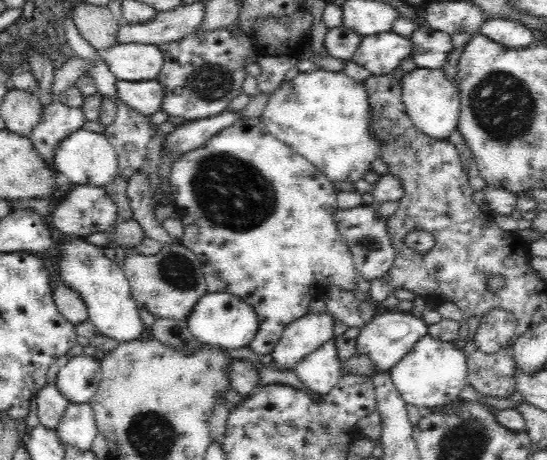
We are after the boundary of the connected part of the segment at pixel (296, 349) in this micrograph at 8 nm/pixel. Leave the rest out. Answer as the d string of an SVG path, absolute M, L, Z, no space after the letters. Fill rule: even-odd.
M307 314L291 322L271 352L277 370L290 370L308 354L332 340L334 318L327 314Z

